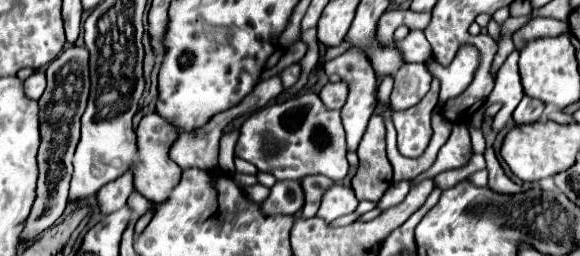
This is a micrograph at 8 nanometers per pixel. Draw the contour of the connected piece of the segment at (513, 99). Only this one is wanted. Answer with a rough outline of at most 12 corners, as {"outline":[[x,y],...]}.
{"outline":[[514,50],[501,66],[489,104],[503,102],[493,118],[499,132],[525,96]]}

